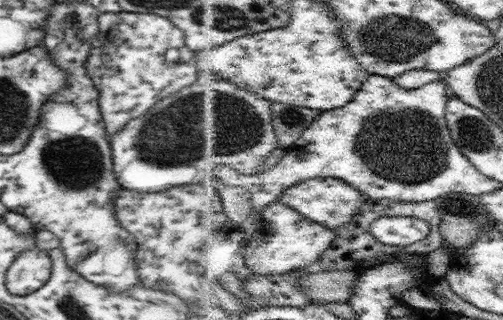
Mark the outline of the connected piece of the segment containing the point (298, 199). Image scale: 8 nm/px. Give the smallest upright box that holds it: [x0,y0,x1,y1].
[281,177,369,230]

